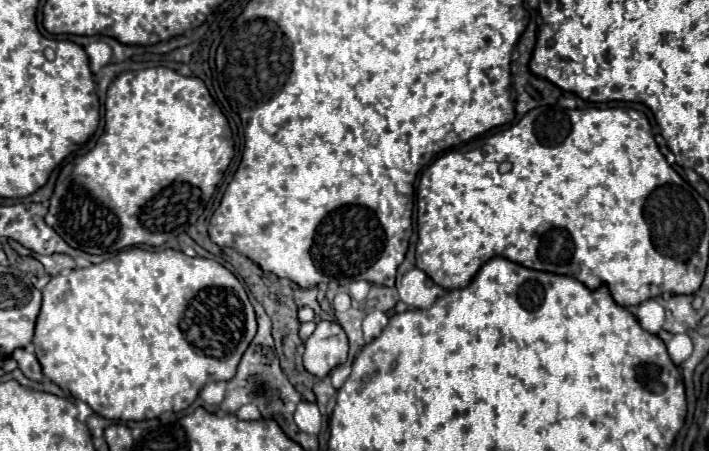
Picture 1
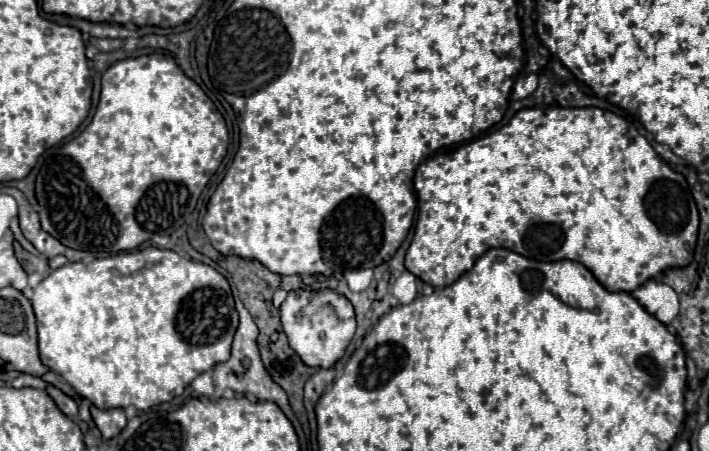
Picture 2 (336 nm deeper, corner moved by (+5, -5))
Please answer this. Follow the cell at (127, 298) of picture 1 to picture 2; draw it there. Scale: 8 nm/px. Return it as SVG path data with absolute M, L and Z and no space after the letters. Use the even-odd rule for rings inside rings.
M145 247L145 249L120 251L105 258L96 258L91 263L67 263L53 273L49 273L35 289L33 289L33 311L37 317L37 331L39 331L39 353L41 363L51 371L57 371L79 395L89 399L99 409L115 409L115 407L137 407L139 411L147 411L153 405L167 403L183 393L183 389L201 373L213 369L217 363L225 363L229 359L233 335L239 325L239 315L235 309L235 301L231 295L229 281L205 263L197 263L177 255L175 251Z

